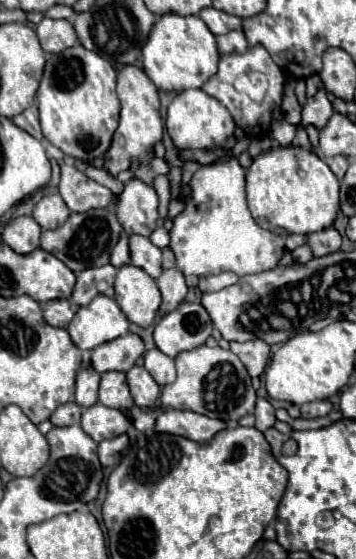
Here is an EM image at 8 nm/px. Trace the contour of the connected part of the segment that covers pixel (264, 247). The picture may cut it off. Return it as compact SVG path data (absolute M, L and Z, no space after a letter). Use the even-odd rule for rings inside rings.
M226 161L226 163L214 163L200 167L192 179L190 179L190 197L180 195L184 203L184 211L178 213L174 219L174 225L170 229L170 249L176 257L176 267L184 275L214 275L222 271L232 271L238 277L252 275L252 273L262 273L270 271L278 265L282 259L286 247L284 247L284 237L274 235L266 229L262 229L250 215L248 205L246 205L246 191L244 191L244 175L246 171L240 167L238 161Z

